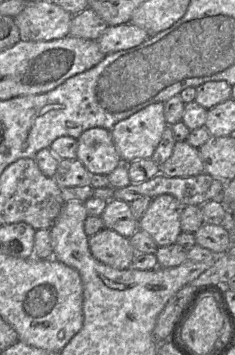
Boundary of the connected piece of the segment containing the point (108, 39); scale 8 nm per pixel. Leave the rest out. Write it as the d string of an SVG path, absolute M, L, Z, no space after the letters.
M131 23L109 26L96 40L100 50L105 54L112 54L140 45L150 37L144 29Z

